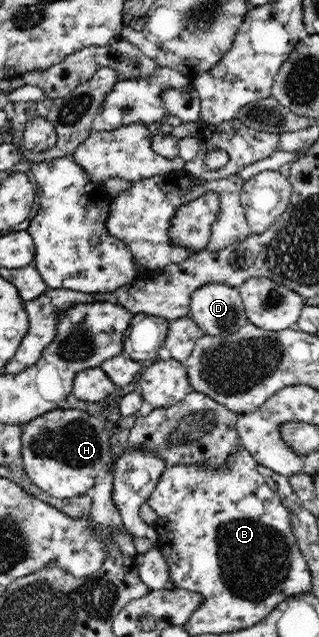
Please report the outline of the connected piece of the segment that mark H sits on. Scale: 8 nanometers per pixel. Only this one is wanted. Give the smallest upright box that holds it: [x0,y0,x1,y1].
[21,407,112,499]

